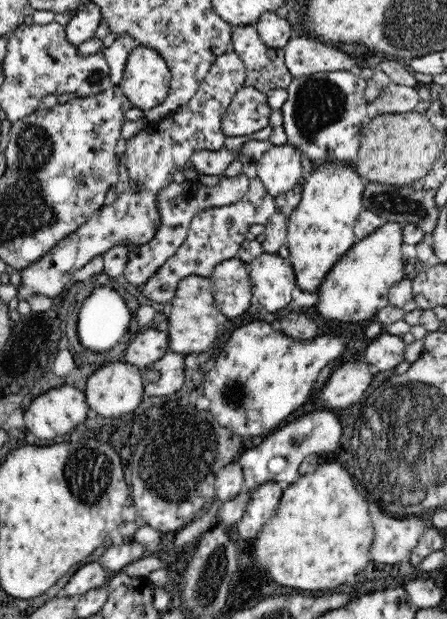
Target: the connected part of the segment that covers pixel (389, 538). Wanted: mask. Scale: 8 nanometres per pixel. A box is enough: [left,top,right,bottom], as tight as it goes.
[364,497,425,565]

